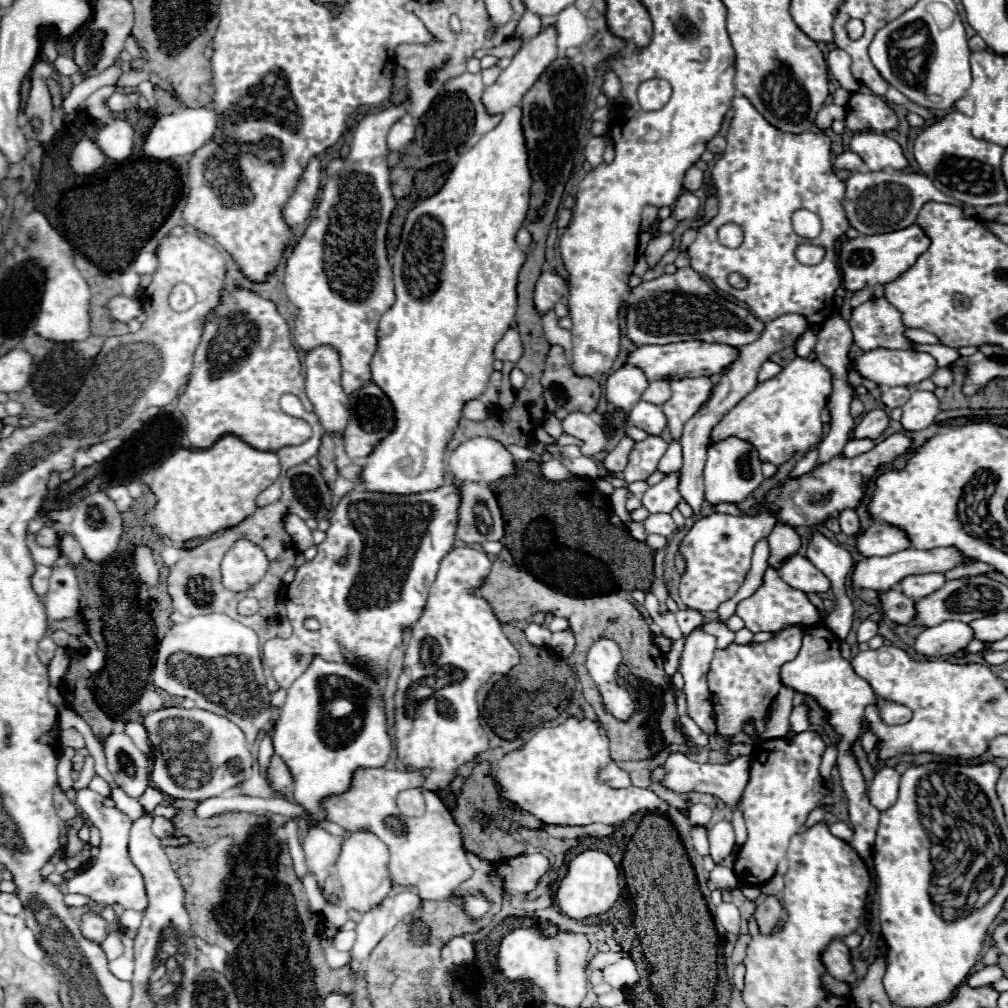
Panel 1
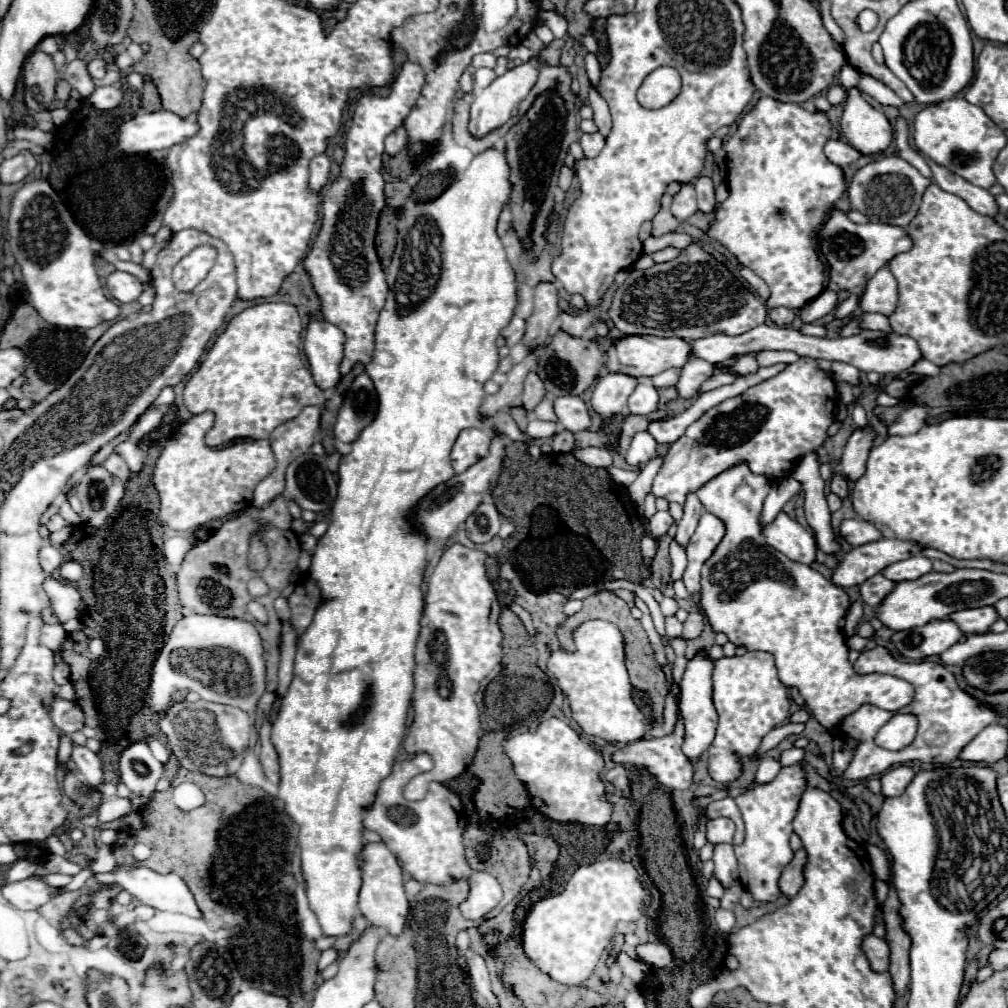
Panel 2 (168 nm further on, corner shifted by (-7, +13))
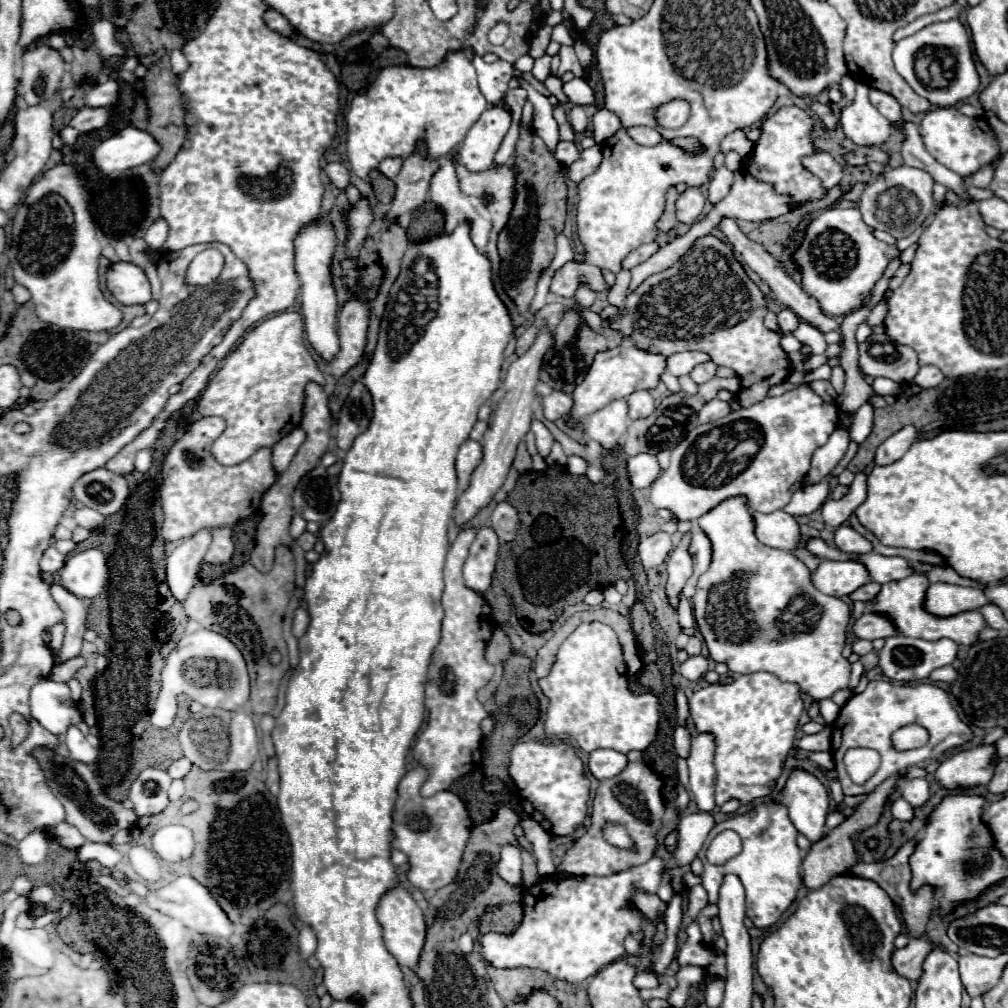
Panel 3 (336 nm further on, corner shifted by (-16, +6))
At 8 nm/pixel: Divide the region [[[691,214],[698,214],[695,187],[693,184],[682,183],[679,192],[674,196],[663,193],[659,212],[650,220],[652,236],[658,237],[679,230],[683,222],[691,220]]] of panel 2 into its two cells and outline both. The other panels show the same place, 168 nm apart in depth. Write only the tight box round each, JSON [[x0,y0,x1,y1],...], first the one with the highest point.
[[670,183,697,223],[650,193,682,236]]

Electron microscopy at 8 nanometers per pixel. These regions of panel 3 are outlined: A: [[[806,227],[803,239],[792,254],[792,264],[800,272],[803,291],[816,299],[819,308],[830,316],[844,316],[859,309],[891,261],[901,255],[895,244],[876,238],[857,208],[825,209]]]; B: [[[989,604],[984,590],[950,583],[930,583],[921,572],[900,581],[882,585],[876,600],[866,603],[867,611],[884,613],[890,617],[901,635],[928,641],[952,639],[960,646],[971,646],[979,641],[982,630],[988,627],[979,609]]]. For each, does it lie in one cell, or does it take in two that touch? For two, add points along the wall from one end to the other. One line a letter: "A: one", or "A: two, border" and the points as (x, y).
A: one
B: two, border (930, 583), (922, 605), (933, 615), (946, 617), (958, 612), (978, 610)

